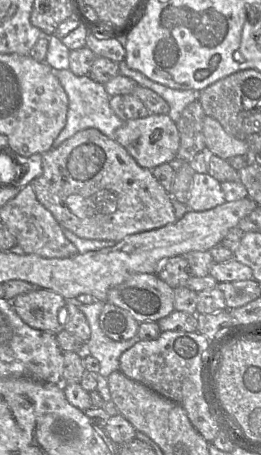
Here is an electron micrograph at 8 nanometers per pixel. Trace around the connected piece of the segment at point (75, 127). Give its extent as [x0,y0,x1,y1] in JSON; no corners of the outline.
[53,69,123,148]

